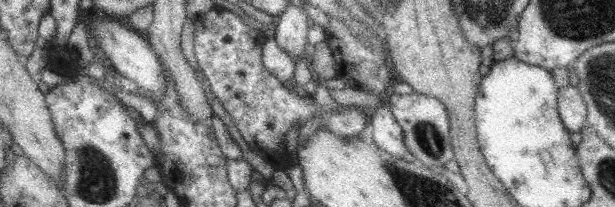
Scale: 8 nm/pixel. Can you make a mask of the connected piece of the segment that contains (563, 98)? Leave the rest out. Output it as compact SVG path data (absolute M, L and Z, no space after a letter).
M574 86L560 88L558 95L558 113L570 132L580 132L587 122L587 107L579 90Z

